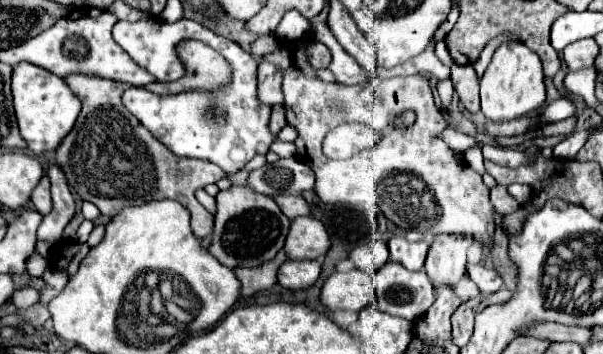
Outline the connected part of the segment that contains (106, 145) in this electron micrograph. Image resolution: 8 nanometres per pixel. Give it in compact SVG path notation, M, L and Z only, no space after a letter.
M71 73L65 77L65 83L83 103L83 111L79 113L79 119L75 121L71 133L61 141L61 145L57 147L57 153L55 153L55 161L61 167L61 171L65 173L69 187L73 187L83 201L91 201L93 205L99 207L99 211L103 215L109 215L109 217L115 217L125 207L141 205L151 199L175 199L183 207L189 209L191 229L193 229L195 237L205 239L207 235L211 235L213 215L195 199L195 191L203 189L207 183L217 183L219 179L225 177L225 171L221 171L211 161L173 157L173 153L165 151L165 147L155 137L151 137L151 133L137 121L137 117L133 117L123 107L121 95L129 85L111 81L111 79L103 79L99 75L85 75L85 73Z

